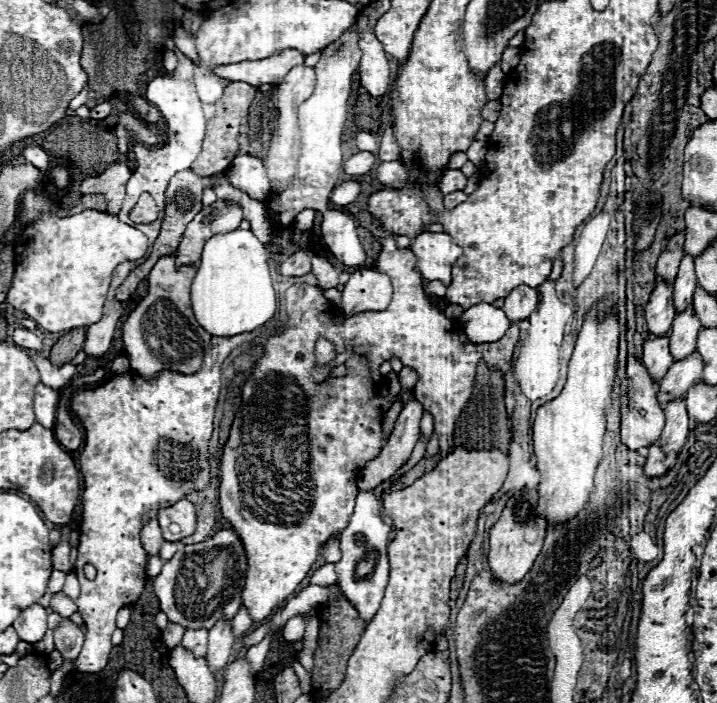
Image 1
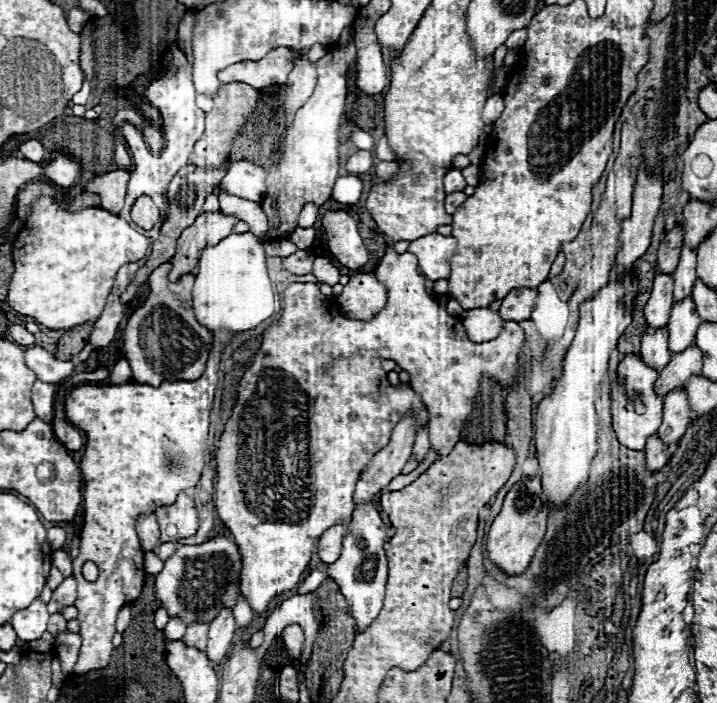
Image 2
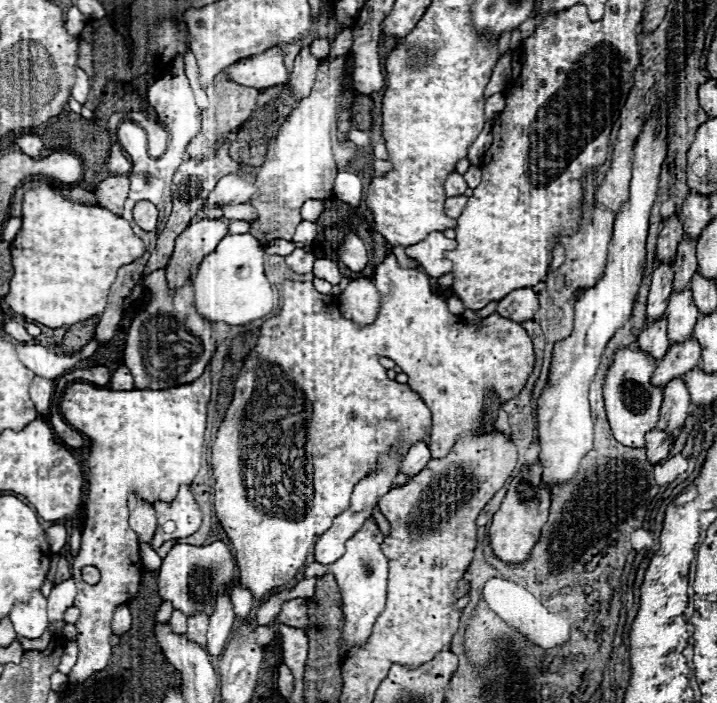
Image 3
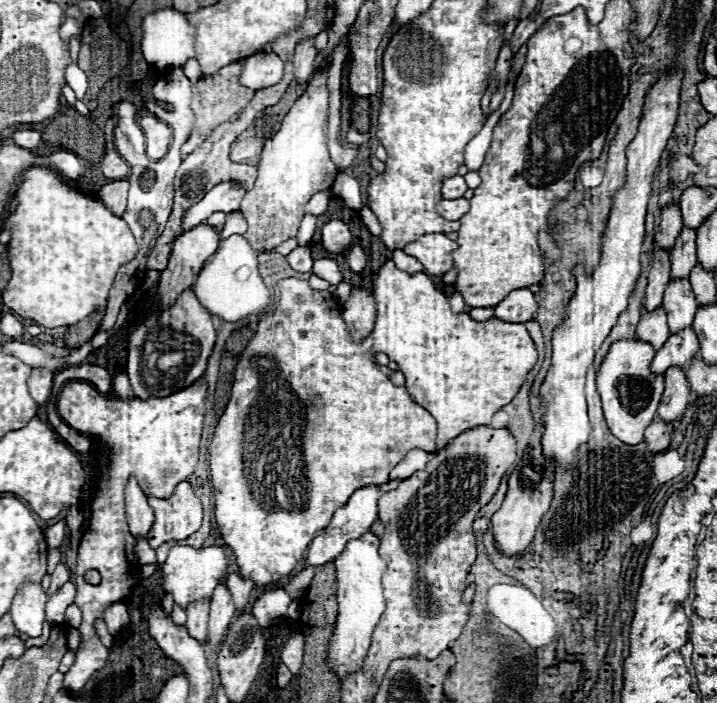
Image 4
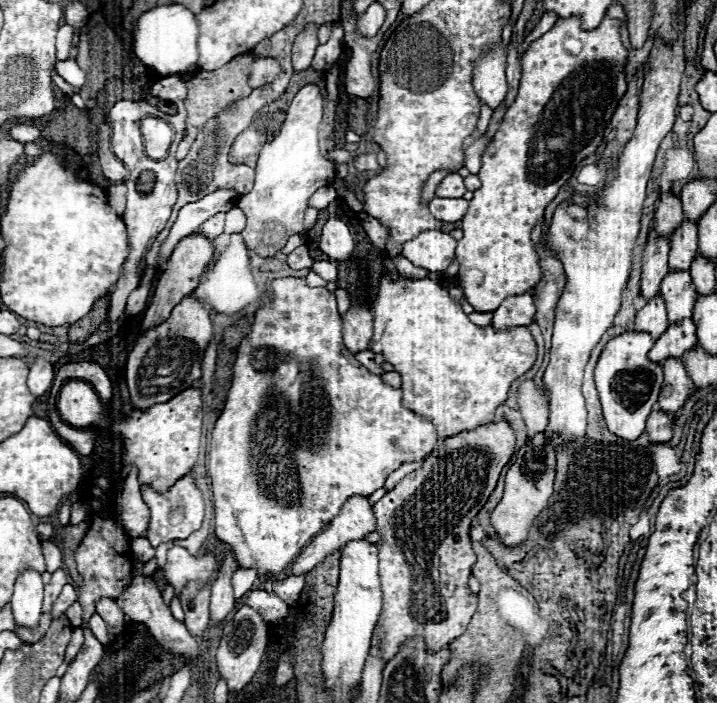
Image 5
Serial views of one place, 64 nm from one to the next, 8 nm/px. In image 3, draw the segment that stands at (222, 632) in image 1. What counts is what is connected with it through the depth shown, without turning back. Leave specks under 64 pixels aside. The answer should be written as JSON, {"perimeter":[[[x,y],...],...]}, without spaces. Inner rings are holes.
{"perimeter":[[[216,596],[216,608],[210,614],[210,626],[208,626],[208,644],[206,650],[210,656],[220,656],[226,640],[232,632],[232,624],[234,624],[234,608],[230,602],[230,596]]]}

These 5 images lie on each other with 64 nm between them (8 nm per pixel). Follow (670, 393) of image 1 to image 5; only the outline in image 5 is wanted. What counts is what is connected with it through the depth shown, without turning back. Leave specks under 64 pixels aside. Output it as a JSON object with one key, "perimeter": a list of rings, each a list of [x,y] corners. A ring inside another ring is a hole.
{"perimeter":[[[680,320],[680,324],[670,324],[666,328],[666,332],[654,340],[652,350],[648,352],[650,360],[662,364],[668,358],[682,358],[684,352],[692,350],[696,346],[696,326],[694,322],[688,320]]]}

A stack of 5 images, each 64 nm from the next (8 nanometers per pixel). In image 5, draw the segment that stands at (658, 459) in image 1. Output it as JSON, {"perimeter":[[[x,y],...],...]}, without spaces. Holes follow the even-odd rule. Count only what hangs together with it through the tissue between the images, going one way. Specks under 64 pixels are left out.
{"perimeter":[[[652,408],[646,420],[646,432],[654,444],[668,442],[672,438],[672,416],[666,412],[660,412],[658,408]]]}

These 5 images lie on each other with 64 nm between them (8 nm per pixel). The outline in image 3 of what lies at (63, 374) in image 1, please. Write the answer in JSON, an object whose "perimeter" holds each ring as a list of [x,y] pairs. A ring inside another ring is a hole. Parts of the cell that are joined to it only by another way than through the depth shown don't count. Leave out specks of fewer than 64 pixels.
{"perimeter":[[[16,344],[16,354],[34,374],[56,380],[58,376],[66,374],[76,366],[76,362],[81,360],[82,352],[72,356],[58,356],[40,344]]]}

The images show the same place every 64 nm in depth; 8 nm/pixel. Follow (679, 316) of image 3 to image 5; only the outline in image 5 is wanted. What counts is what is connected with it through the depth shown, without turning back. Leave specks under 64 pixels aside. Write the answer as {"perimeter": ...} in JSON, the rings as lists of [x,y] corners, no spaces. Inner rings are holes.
{"perimeter":[[[688,270],[668,272],[668,276],[664,276],[660,284],[660,294],[664,296],[670,324],[692,316],[696,290],[692,288],[692,278]]]}

